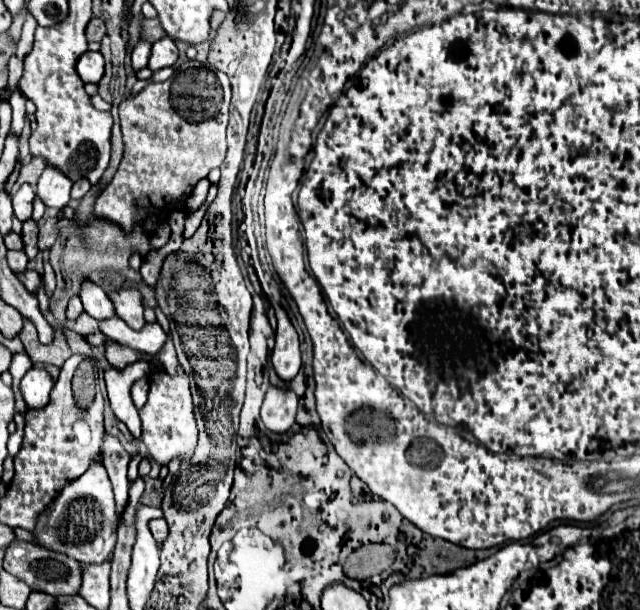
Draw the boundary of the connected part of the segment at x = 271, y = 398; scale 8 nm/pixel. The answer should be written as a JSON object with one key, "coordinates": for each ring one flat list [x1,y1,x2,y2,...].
{"coordinates":[[269,386,263,406,261,406,261,420,263,424,277,434,287,432,293,426,297,414,297,396,291,388]]}

